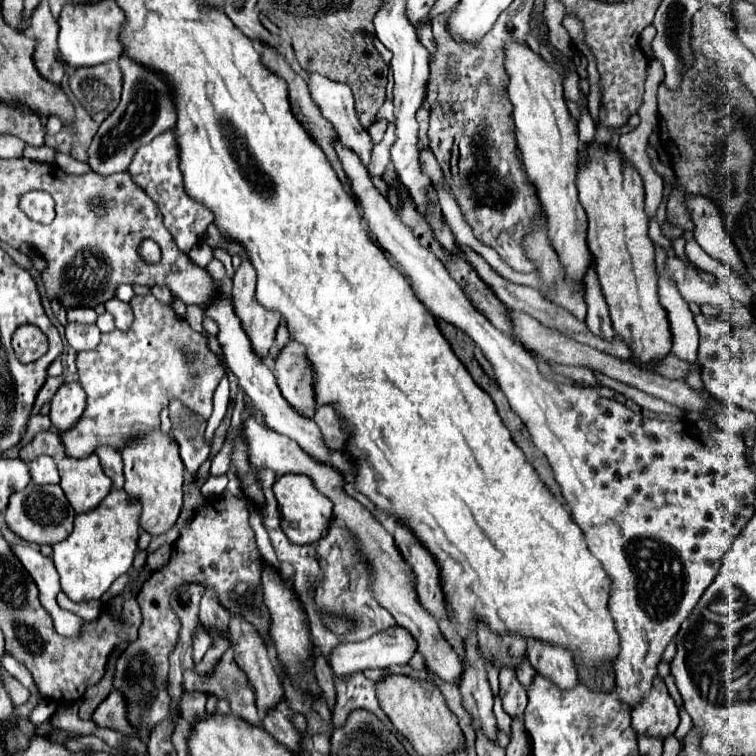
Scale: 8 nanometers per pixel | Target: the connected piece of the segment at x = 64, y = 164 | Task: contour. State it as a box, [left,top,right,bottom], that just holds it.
[53,152,91,174]

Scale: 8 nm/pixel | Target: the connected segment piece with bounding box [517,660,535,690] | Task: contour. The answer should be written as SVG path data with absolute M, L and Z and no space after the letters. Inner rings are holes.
M525 660L525 662L523 662L523 666L521 666L521 670L517 672L517 678L519 678L519 682L523 684L523 688L525 688L525 690L529 690L529 684L531 684L531 682L533 682L533 678L535 678L533 674L535 674L535 670L533 670L533 668L529 666L529 662Z

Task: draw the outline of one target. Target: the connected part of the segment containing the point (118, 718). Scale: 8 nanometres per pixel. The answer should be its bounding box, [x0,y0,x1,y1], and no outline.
[93,690,139,738]

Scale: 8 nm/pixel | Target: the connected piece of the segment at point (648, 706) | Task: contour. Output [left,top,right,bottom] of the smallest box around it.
[631,676,679,740]

